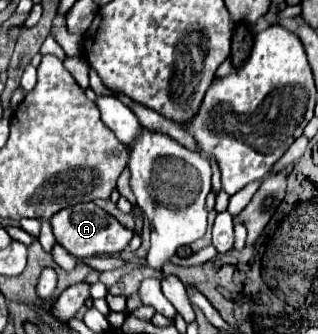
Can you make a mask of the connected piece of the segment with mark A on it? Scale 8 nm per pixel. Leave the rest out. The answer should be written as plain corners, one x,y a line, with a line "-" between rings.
82,202
82,204
76,204
76,206
64,208
62,212
52,216
50,224
52,224
52,230
54,230
56,242
60,246
64,246
76,258
98,256
98,254
106,254
106,256
118,254
128,246
128,242
134,236
132,230
124,228
112,214
98,208
94,202

